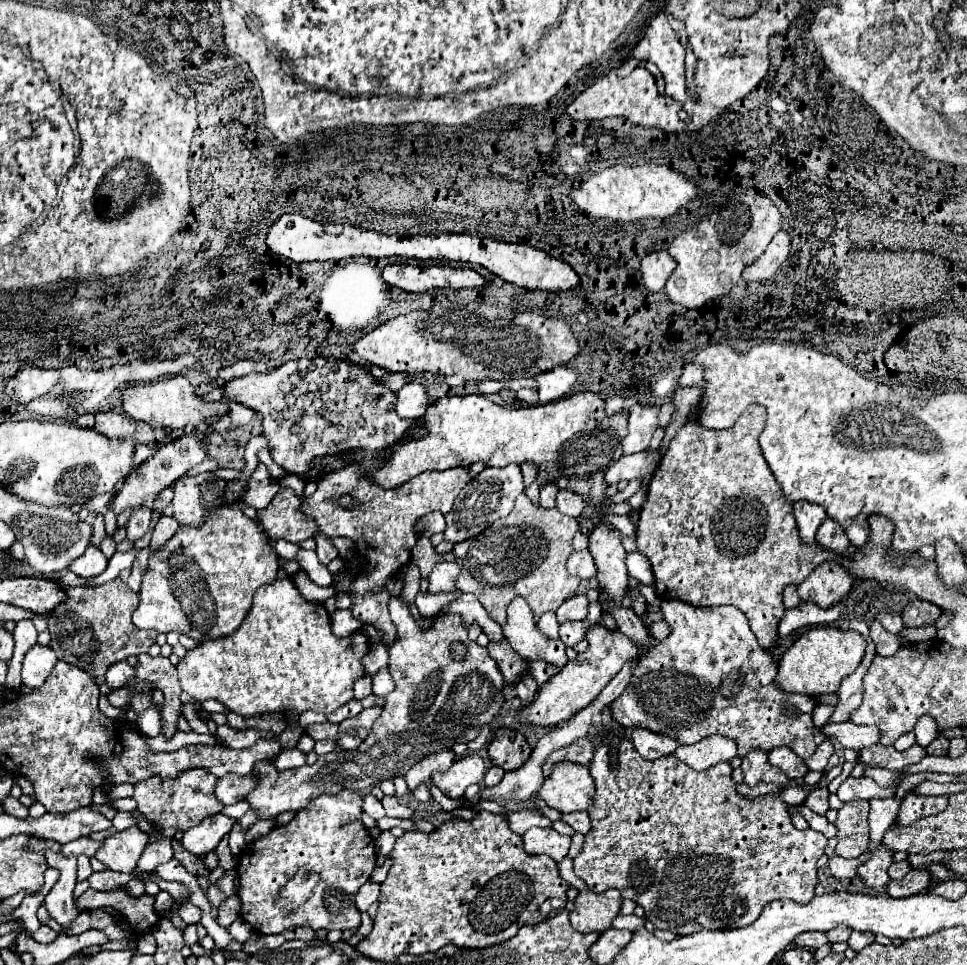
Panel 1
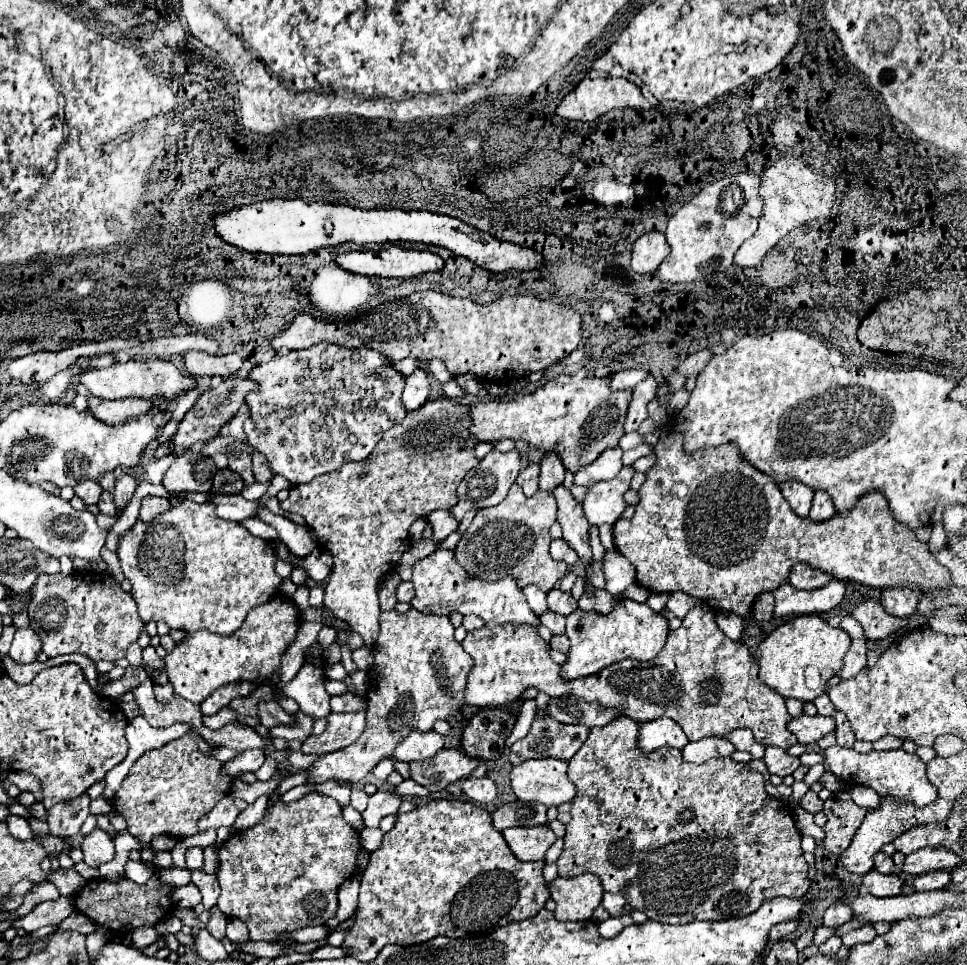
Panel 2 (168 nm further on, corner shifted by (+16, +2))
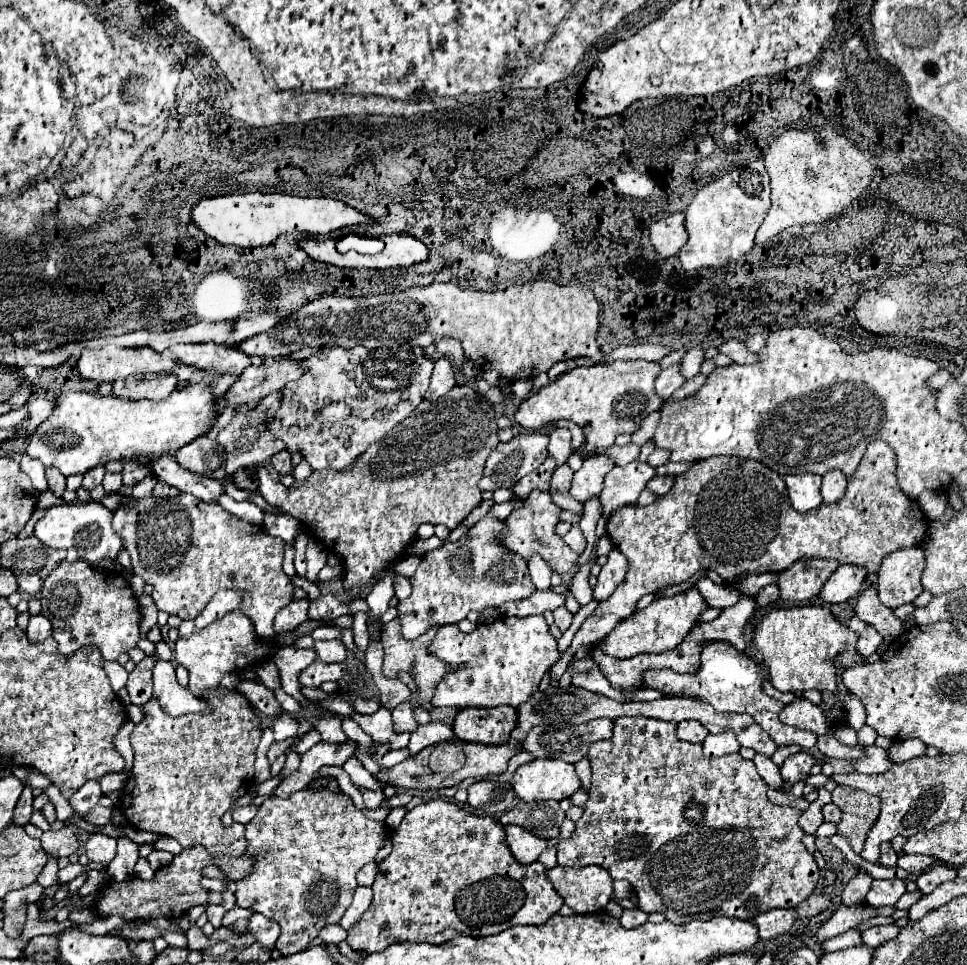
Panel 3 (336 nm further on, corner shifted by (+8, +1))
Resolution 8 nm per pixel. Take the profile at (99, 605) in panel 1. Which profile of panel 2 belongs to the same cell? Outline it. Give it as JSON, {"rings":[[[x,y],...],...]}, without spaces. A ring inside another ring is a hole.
{"rings":[[[44,574],[40,580],[36,580],[34,594],[28,602],[28,616],[30,616],[30,628],[40,634],[42,640],[42,652],[48,658],[54,656],[66,656],[66,654],[84,654],[92,662],[100,660],[118,660],[126,656],[126,650],[130,644],[138,642],[138,636],[142,634],[142,628],[146,626],[138,612],[134,598],[120,588],[120,584],[110,574]]]}

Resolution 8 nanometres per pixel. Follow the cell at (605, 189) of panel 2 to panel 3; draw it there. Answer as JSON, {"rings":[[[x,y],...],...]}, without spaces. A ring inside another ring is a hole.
{"rings":[[[624,173],[616,179],[616,185],[618,189],[626,189],[626,193],[634,197],[646,197],[654,191],[652,181],[640,173]]]}

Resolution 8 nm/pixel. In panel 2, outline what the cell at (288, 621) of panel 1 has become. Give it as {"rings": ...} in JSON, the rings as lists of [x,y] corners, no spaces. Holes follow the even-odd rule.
{"rings":[[[276,594],[268,602],[252,608],[244,624],[230,636],[216,636],[212,632],[190,634],[184,646],[176,646],[164,658],[166,674],[174,686],[176,696],[200,704],[214,690],[230,682],[244,680],[250,684],[264,684],[264,680],[270,680],[280,672],[280,660],[288,646],[296,640],[300,624],[302,614],[296,602]]]}

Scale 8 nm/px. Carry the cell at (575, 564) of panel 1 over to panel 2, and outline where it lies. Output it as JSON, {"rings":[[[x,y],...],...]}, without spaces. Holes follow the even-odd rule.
{"rings":[[[560,538],[560,540],[554,540],[554,542],[550,544],[550,556],[552,556],[554,560],[566,562],[568,566],[574,566],[574,562],[578,560],[576,552],[574,552],[562,538]]]}

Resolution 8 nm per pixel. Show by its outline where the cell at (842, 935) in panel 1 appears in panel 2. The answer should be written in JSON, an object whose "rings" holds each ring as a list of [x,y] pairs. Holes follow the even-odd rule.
{"rings":[[[836,902],[832,904],[826,912],[824,912],[824,918],[822,918],[822,926],[832,926],[832,928],[838,928],[840,924],[852,920],[852,910],[844,904],[844,902]]]}

